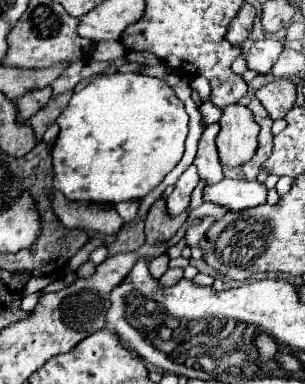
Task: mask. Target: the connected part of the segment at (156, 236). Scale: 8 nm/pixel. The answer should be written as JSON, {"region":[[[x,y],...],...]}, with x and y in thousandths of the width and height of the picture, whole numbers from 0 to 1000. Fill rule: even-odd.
{"region":[[[521,516],[482,568],[475,568],[475,635],[528,635],[528,630],[548,630],[574,615],[574,604],[587,599],[587,589],[607,578],[613,568],[613,552],[600,552],[593,563],[574,563],[574,568],[554,568],[548,563],[548,531],[541,531],[541,516]]]}

